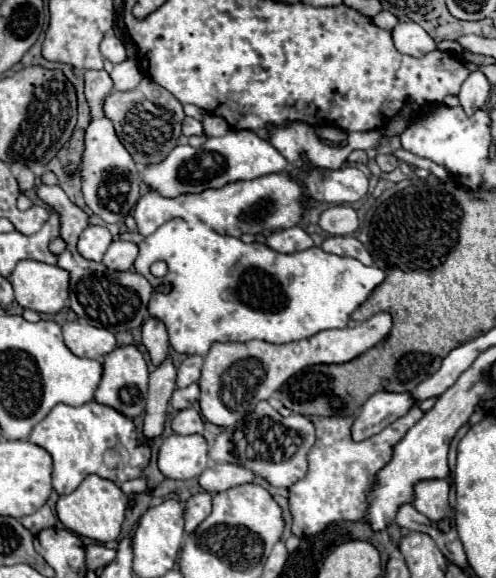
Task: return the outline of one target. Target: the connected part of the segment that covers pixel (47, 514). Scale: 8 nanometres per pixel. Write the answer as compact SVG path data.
M43 505L37 513L23 517L21 523L23 523L23 527L27 527L33 535L37 535L39 531L43 531L43 529L47 529L47 527L55 527L57 517L53 515L53 511L51 511L47 505Z

